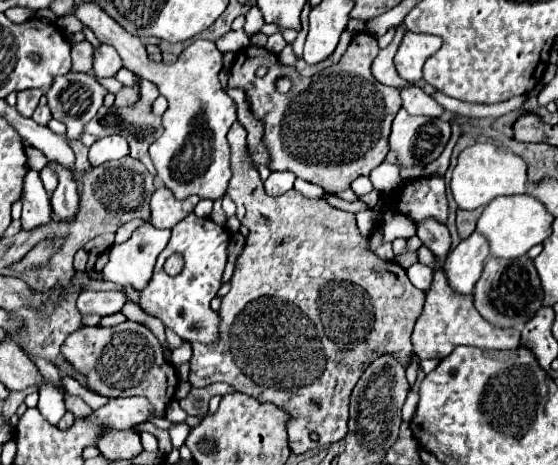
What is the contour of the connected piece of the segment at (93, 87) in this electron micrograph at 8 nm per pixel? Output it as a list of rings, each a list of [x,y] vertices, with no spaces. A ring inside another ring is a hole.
[[[69,71],[67,75],[55,77],[55,81],[47,89],[45,97],[47,97],[47,105],[49,105],[51,113],[53,113],[53,119],[57,119],[57,121],[67,125],[67,139],[79,139],[81,131],[83,131],[83,123],[87,123],[89,119],[95,117],[95,113],[103,105],[103,97],[107,93],[109,91],[93,75]]]

